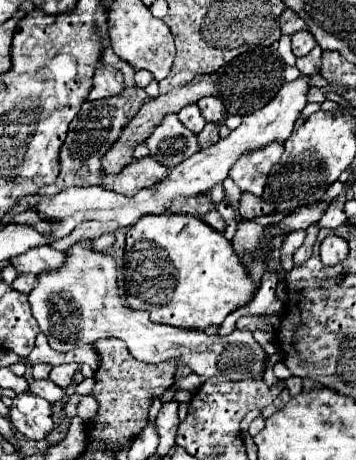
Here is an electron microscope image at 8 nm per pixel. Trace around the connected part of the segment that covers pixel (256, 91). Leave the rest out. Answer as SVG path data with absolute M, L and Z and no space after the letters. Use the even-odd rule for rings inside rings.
M265 47L265 49L243 53L243 55L235 57L231 63L227 63L225 67L221 67L217 73L201 75L201 79L193 79L185 87L177 87L165 95L159 95L157 99L147 101L137 111L137 115L123 127L119 139L103 155L101 175L103 177L117 175L117 171L121 171L121 167L125 167L125 163L129 163L129 159L133 159L133 149L151 135L153 127L163 119L165 113L177 113L181 107L185 107L189 103L197 103L201 97L217 95L217 97L221 97L223 105L227 107L227 111L231 115L241 115L241 117L265 107L283 85L283 69L285 69L285 63L283 63L279 51L275 47Z

